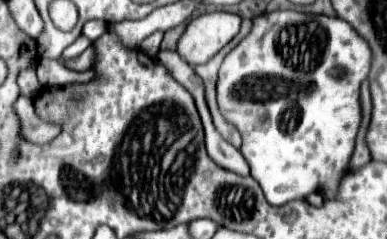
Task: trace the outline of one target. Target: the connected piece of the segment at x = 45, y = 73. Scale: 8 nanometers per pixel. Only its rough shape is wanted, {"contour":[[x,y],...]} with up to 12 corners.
{"contour":[[58,60],[38,62],[42,86],[88,82],[92,70],[82,74],[66,70]]}

